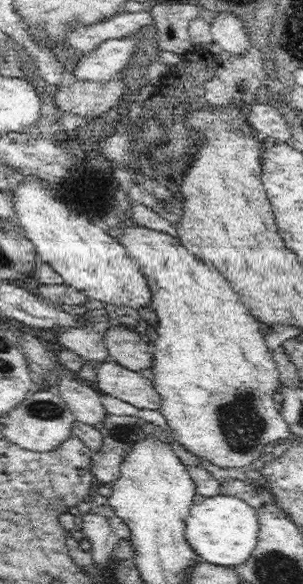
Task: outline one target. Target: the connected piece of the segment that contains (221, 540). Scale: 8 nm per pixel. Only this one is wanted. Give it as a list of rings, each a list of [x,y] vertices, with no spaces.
[[[223,492],[205,498],[198,505],[193,504],[187,516],[187,539],[201,560],[221,566],[237,567],[251,559],[259,542],[259,530],[261,525],[257,509],[241,497]]]

